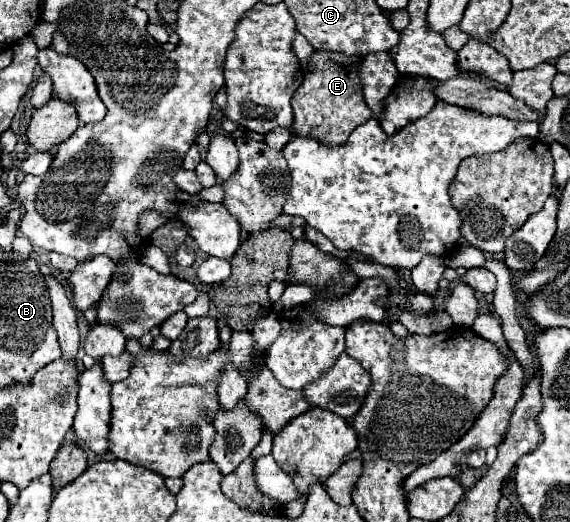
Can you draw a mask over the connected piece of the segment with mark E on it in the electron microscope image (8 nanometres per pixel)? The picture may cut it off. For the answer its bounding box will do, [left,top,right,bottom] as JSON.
[293,51,371,147]

